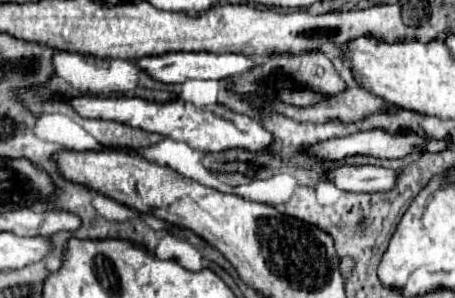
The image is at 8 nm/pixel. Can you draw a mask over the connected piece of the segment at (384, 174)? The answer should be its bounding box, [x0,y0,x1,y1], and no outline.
[324,165,396,193]

